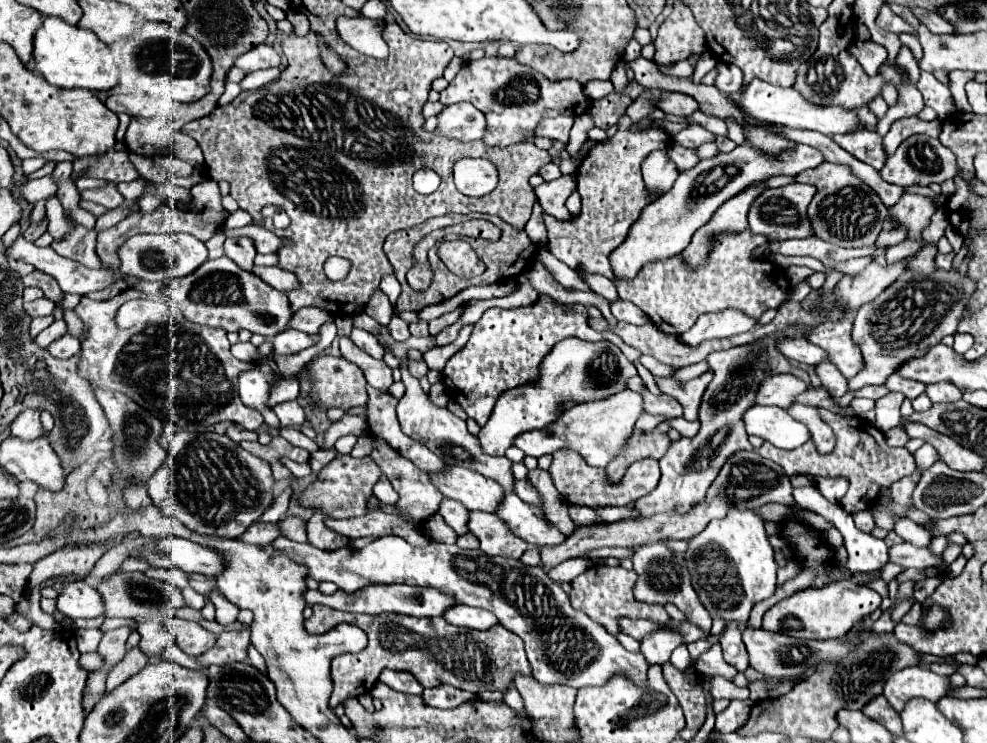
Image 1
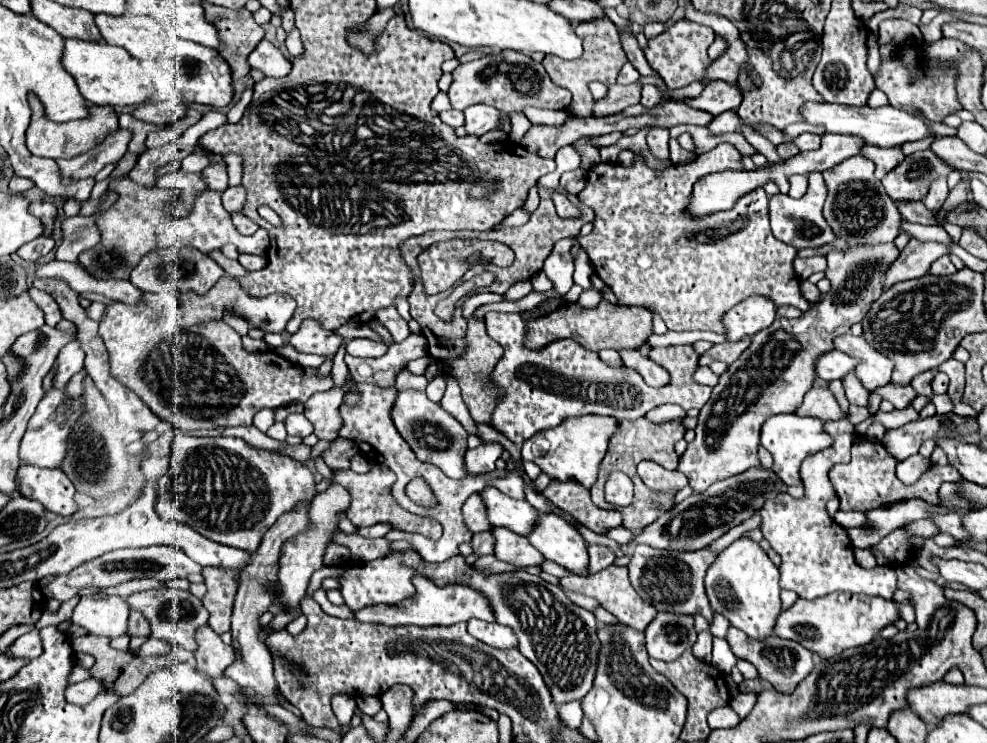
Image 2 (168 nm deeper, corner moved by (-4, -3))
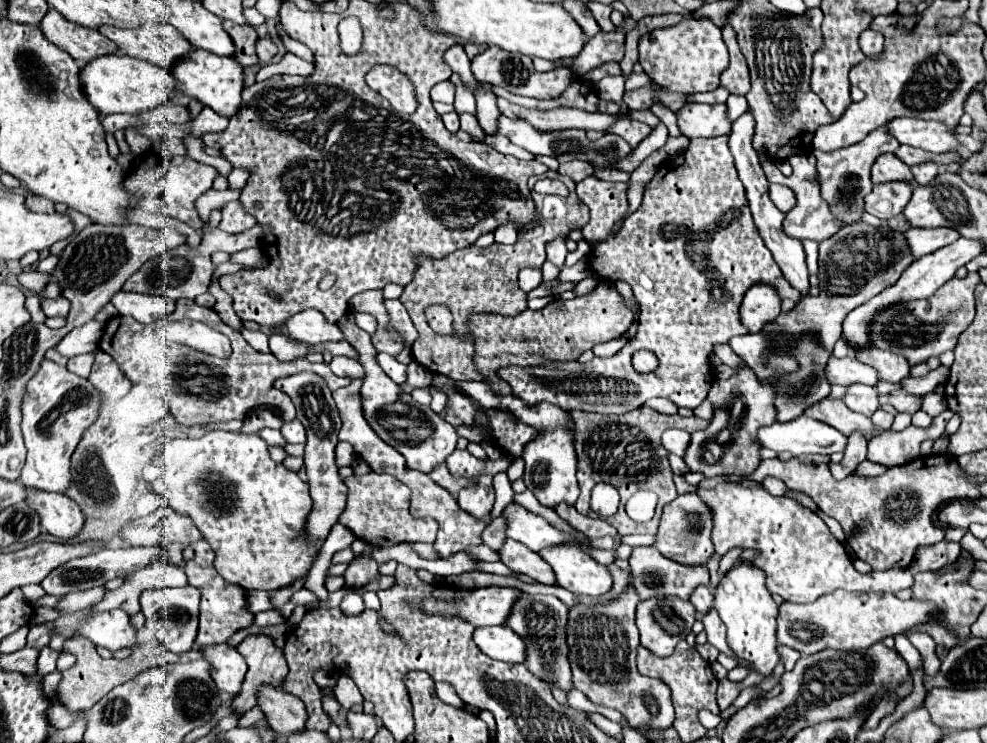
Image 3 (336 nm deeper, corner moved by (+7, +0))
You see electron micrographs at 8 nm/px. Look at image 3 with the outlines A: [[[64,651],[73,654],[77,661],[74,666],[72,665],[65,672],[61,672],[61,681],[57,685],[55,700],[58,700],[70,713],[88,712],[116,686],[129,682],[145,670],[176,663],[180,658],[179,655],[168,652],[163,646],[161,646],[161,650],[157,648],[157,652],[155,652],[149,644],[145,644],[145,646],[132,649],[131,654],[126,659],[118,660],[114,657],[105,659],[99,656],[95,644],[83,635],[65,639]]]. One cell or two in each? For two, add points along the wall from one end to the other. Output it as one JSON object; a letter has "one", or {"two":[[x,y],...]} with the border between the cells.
{"A":"one"}

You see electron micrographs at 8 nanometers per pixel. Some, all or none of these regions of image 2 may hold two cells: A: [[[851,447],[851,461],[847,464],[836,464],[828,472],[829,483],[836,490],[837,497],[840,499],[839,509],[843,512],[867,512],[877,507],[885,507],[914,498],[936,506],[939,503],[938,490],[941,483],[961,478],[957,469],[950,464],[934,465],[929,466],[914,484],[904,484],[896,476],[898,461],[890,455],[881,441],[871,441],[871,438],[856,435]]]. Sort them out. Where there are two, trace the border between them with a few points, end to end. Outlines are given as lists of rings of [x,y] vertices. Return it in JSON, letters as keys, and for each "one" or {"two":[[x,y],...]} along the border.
{"A":"one"}

